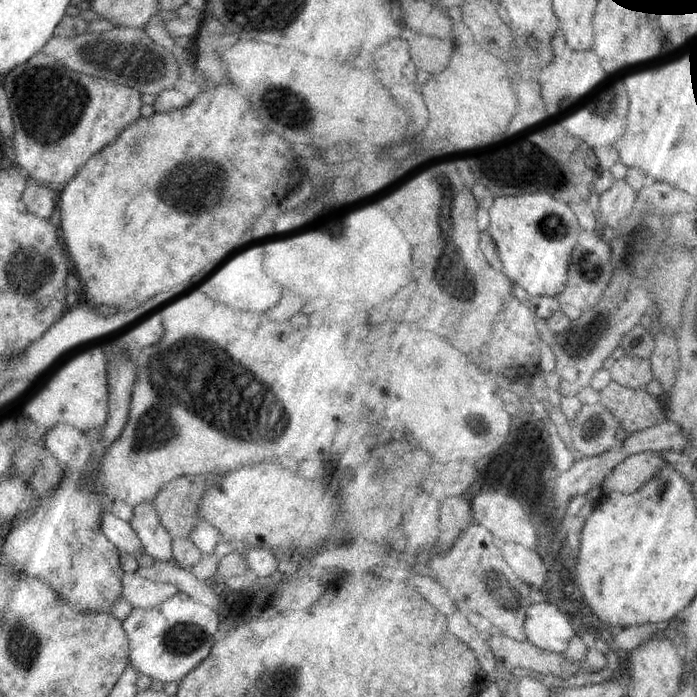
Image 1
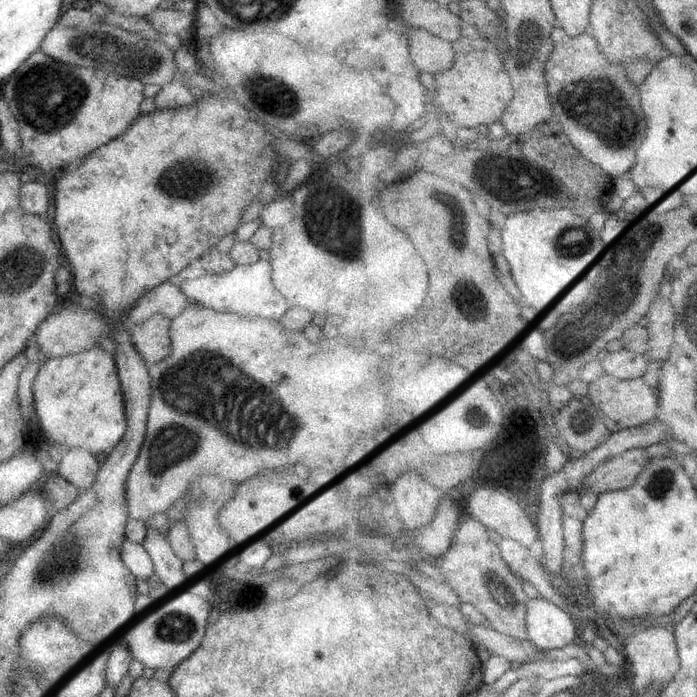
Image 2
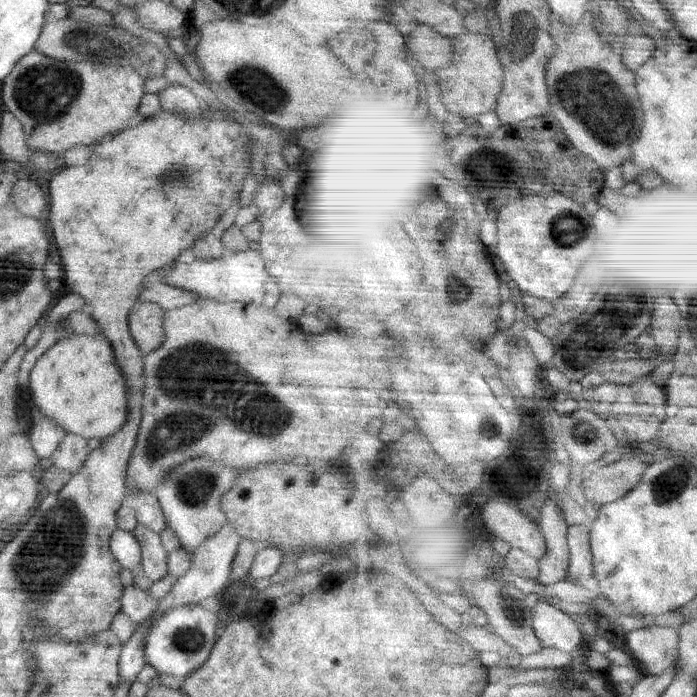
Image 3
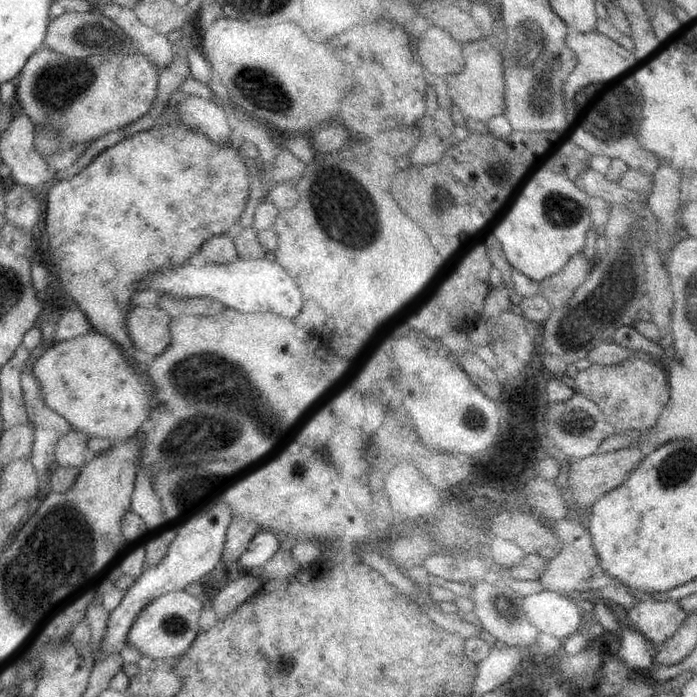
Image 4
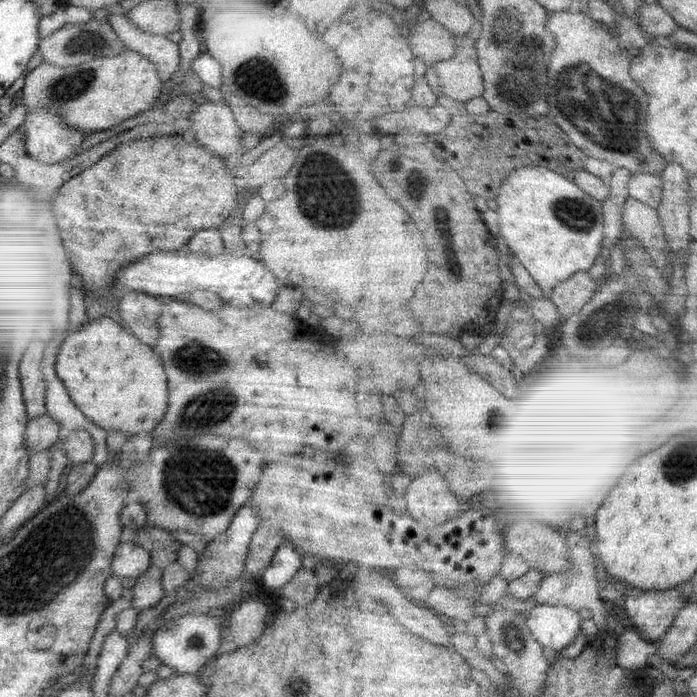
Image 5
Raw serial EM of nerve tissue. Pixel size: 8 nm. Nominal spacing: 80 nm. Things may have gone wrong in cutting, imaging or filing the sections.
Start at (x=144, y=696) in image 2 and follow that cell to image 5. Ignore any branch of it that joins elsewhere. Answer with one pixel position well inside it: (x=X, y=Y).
(x=183, y=689)

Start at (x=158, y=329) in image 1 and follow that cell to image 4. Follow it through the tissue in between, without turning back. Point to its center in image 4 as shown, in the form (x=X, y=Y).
(x=147, y=325)

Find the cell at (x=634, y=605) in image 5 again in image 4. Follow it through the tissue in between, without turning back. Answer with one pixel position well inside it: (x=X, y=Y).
(x=660, y=621)

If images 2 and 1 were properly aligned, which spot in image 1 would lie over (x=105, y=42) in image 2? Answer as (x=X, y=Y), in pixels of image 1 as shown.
(x=106, y=47)

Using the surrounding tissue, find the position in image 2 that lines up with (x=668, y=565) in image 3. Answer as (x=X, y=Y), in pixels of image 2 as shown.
(x=664, y=560)

